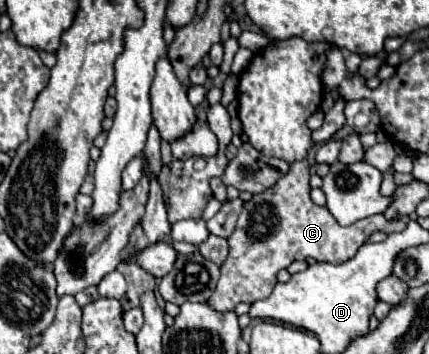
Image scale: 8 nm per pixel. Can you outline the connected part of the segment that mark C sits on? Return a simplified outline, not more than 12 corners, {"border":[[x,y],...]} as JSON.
{"border":[[306,160],[244,204],[212,298],[266,298],[294,260],[348,260],[382,214],[336,224]]}

